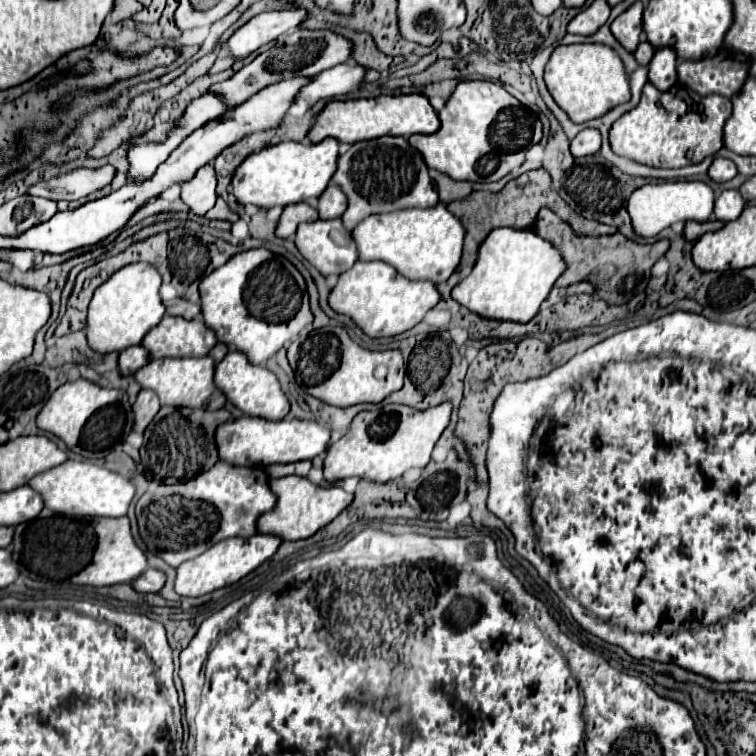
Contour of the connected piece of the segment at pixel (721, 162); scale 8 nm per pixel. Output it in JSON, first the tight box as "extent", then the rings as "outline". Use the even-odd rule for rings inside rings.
{"extent":[708,158,738,182],"outline":[[[714,158],[710,170],[708,170],[708,176],[714,180],[714,182],[728,182],[732,180],[734,176],[738,174],[736,166],[732,160],[728,158]]]}

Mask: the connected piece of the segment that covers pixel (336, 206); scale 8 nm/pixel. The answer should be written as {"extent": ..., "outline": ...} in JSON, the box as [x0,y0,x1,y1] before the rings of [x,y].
{"extent":[318,184,346,220],"outline":[[[328,184],[318,202],[318,212],[322,220],[340,218],[346,212],[346,196],[338,190],[338,184]]]}

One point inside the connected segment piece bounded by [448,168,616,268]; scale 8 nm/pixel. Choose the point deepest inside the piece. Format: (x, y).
(516, 205)

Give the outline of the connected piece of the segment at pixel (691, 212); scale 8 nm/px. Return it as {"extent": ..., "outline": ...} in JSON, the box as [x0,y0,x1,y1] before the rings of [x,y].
{"extent":[628,182,714,236],"outline":[[[658,182],[658,184],[646,184],[632,192],[628,198],[628,214],[632,218],[632,226],[640,236],[658,236],[664,228],[672,226],[678,220],[698,220],[706,222],[712,218],[714,212],[714,190],[706,182]]]}

